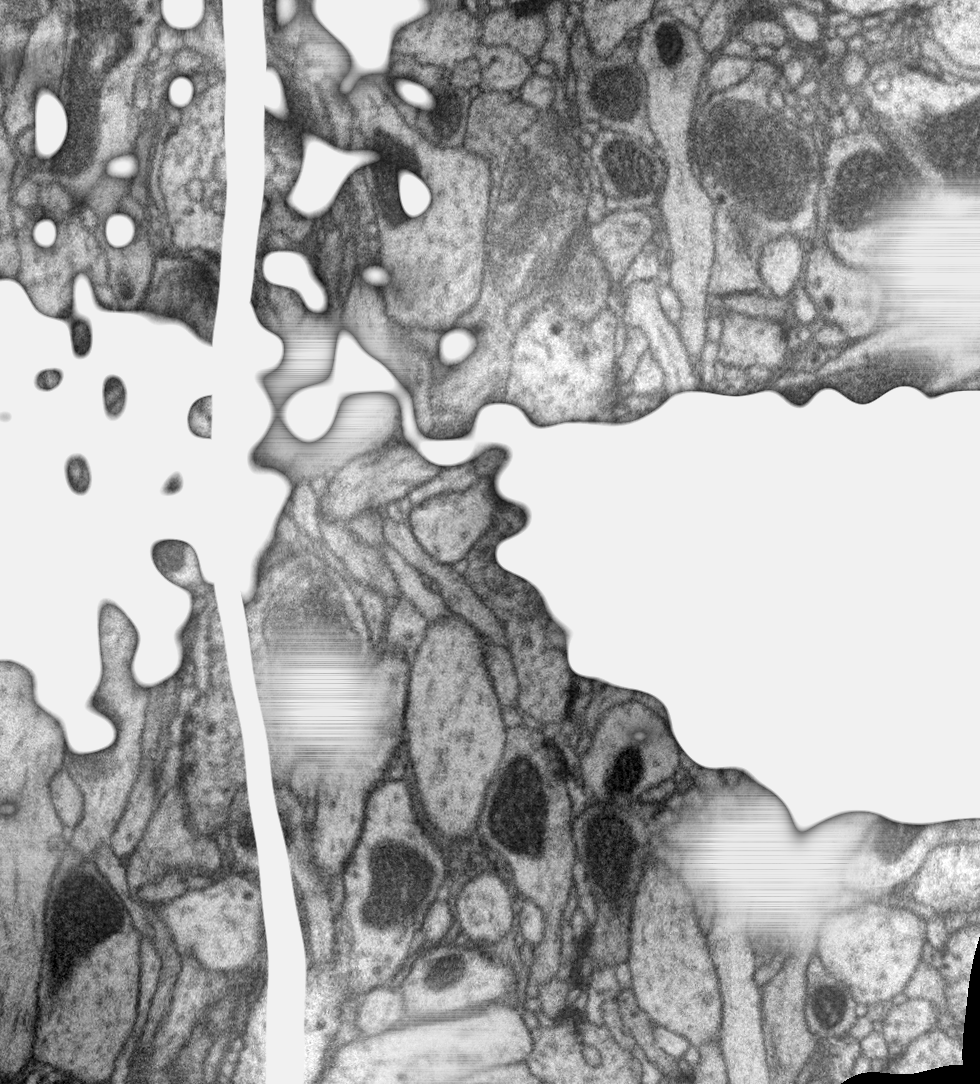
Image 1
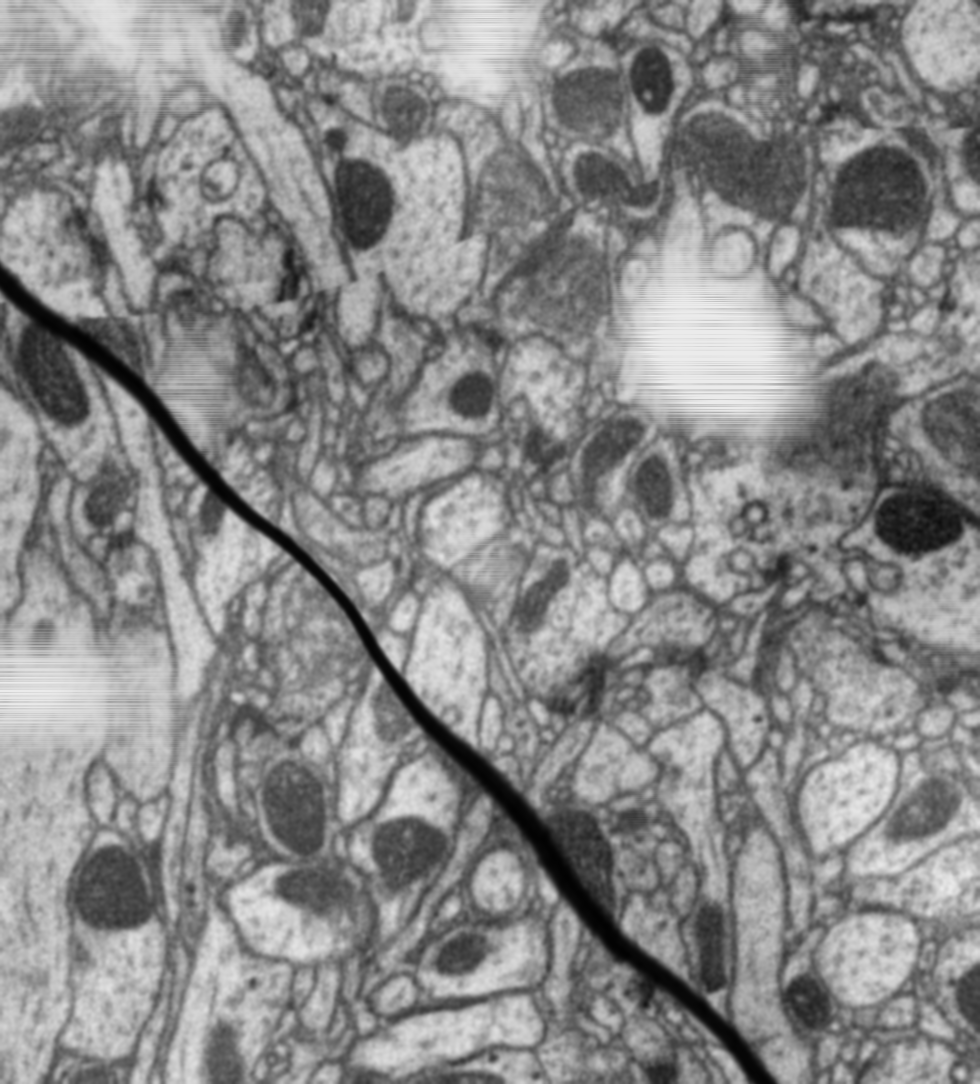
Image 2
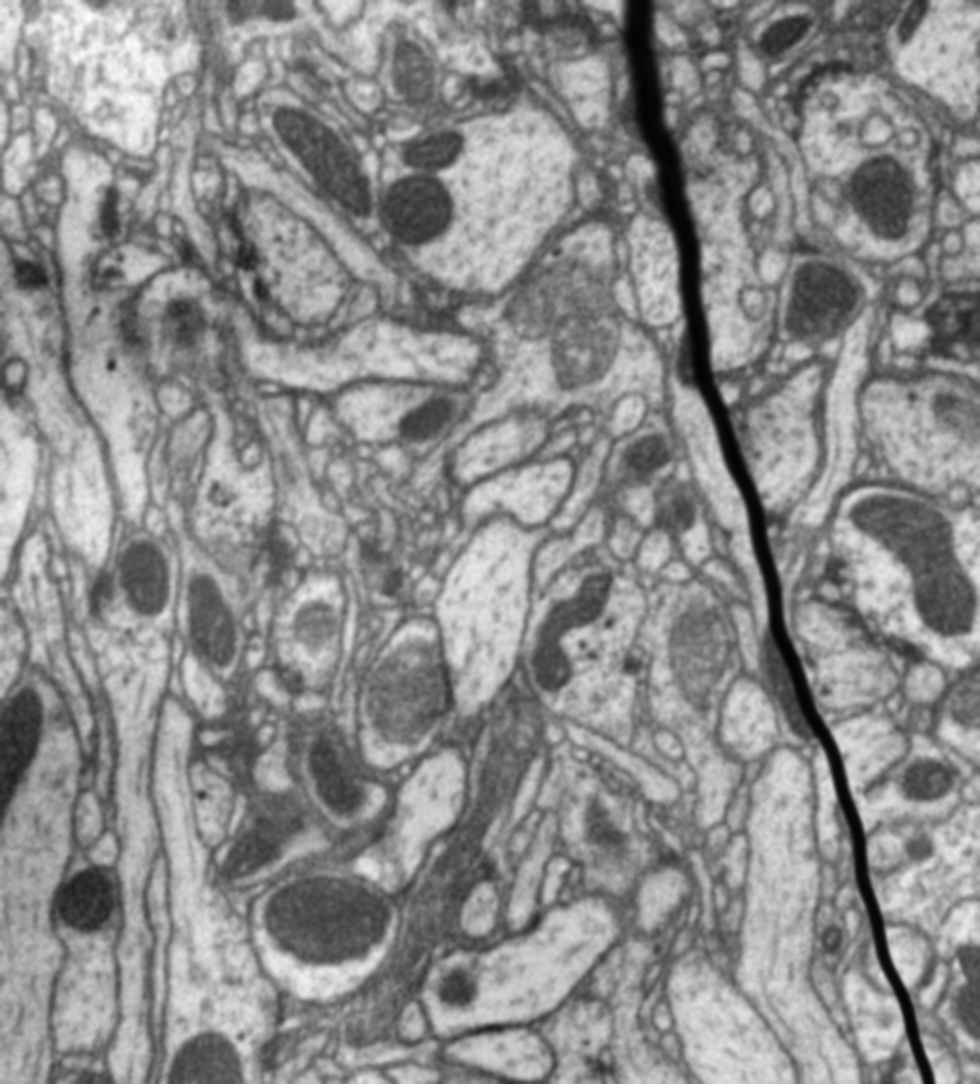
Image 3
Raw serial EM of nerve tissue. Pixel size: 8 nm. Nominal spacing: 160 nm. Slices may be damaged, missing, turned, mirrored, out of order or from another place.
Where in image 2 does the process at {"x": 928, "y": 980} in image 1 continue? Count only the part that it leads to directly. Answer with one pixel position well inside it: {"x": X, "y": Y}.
{"x": 930, "y": 1020}

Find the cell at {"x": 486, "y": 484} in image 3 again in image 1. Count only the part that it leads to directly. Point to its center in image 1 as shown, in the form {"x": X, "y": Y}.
{"x": 447, "y": 526}

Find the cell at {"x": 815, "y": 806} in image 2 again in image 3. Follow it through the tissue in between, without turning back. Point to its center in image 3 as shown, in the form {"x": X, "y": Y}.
{"x": 854, "y": 754}

